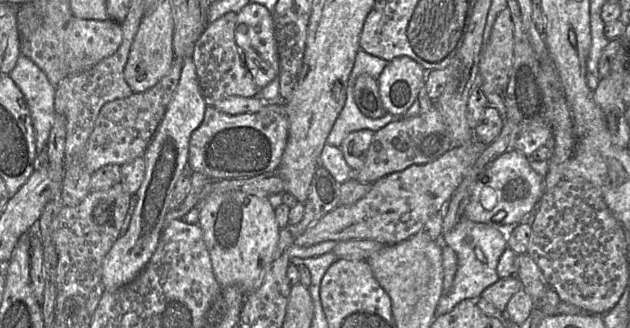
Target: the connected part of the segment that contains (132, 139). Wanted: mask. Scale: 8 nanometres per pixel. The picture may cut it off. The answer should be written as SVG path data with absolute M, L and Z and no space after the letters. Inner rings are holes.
M175 57L169 72L152 88L103 105L86 144L85 164L90 173L105 165L123 165L144 155L176 90L183 63L183 59Z

